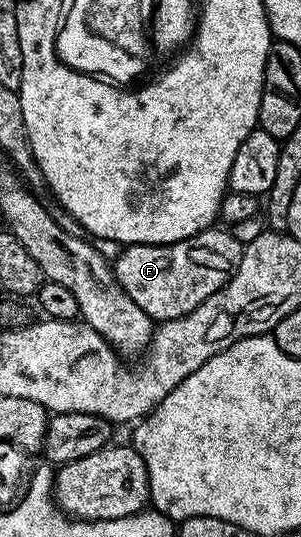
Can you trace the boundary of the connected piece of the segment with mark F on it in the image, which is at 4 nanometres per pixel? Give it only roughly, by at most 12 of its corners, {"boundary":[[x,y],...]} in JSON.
{"boundary":[[211,226],[127,244],[112,262],[154,321],[179,320],[236,274],[244,244]]}

